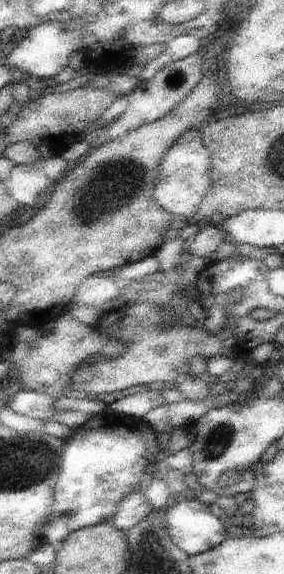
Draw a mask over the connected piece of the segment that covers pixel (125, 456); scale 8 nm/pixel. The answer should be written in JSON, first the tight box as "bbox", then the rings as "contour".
{"bbox":[44,410,160,551],"contour":[[[113,410],[94,415],[65,439],[60,477],[54,486],[55,506],[44,531],[46,543],[56,551],[72,532],[91,525],[111,523],[122,500],[145,486],[148,468],[160,455],[157,432],[145,420]]]}

